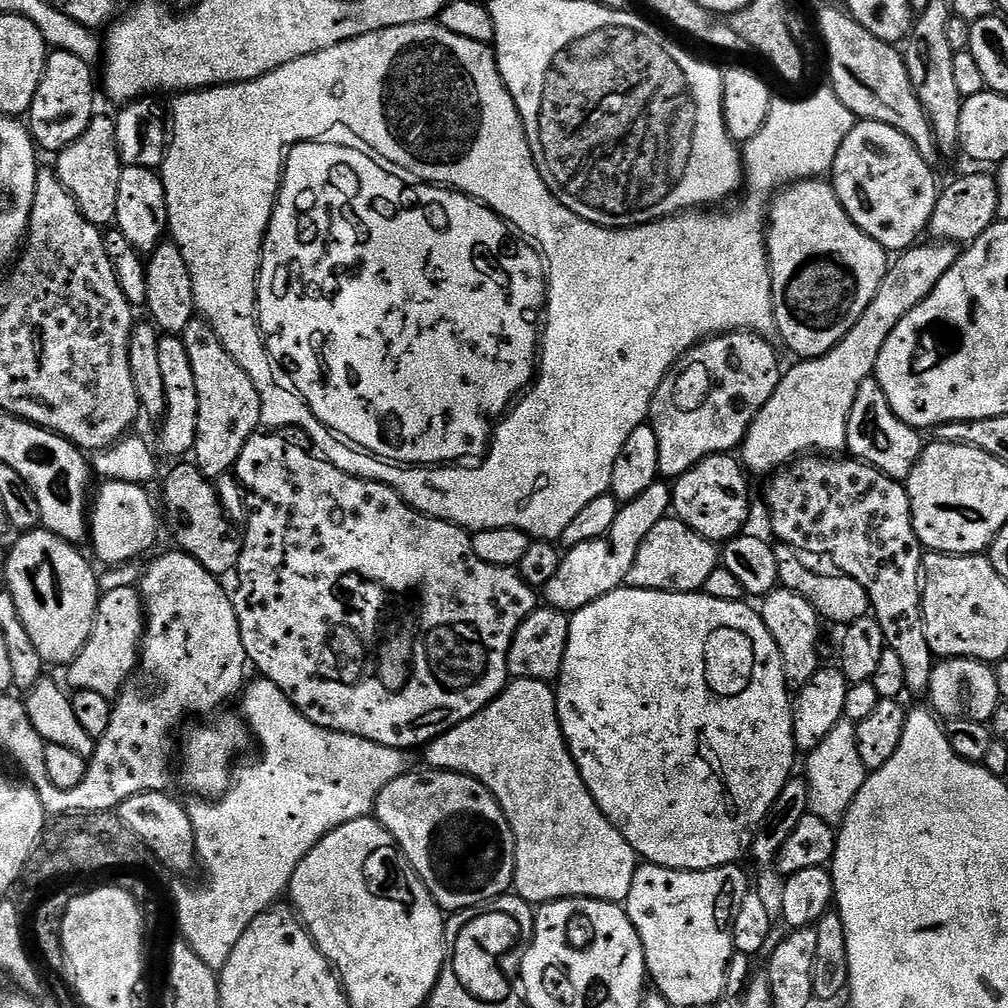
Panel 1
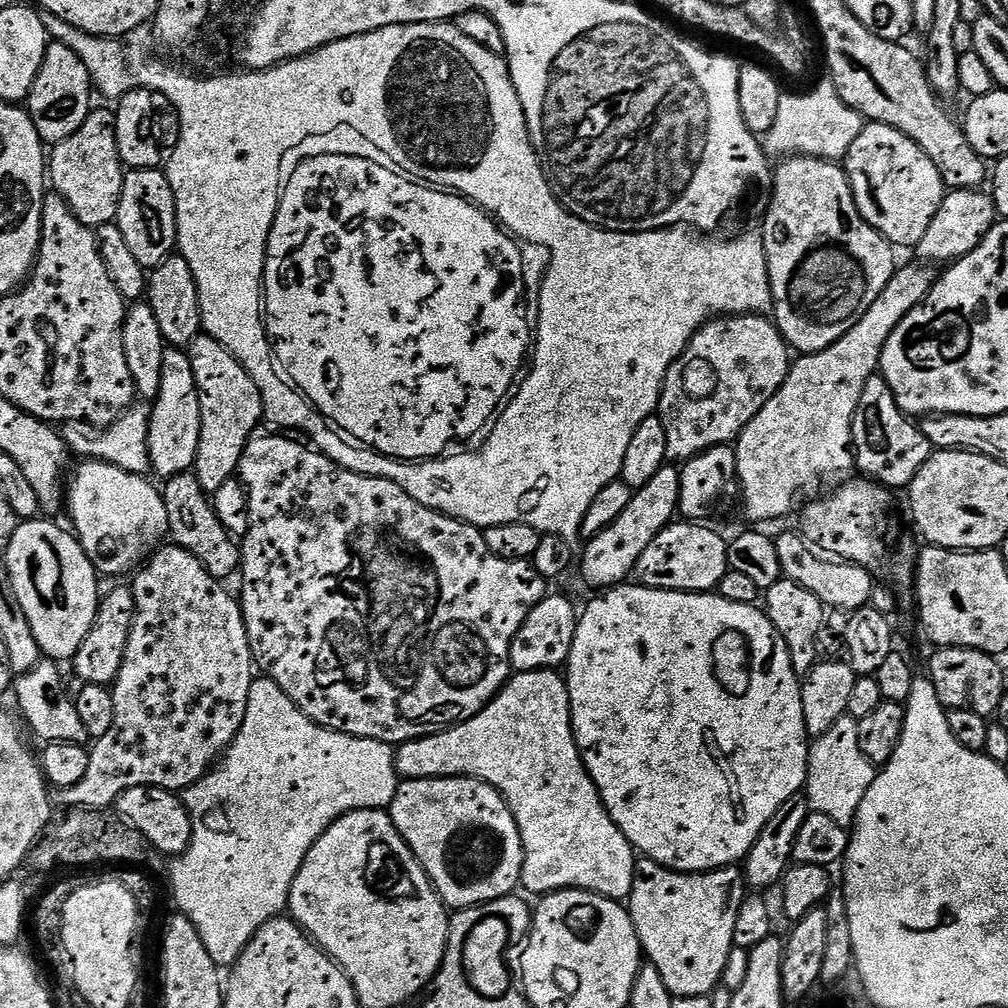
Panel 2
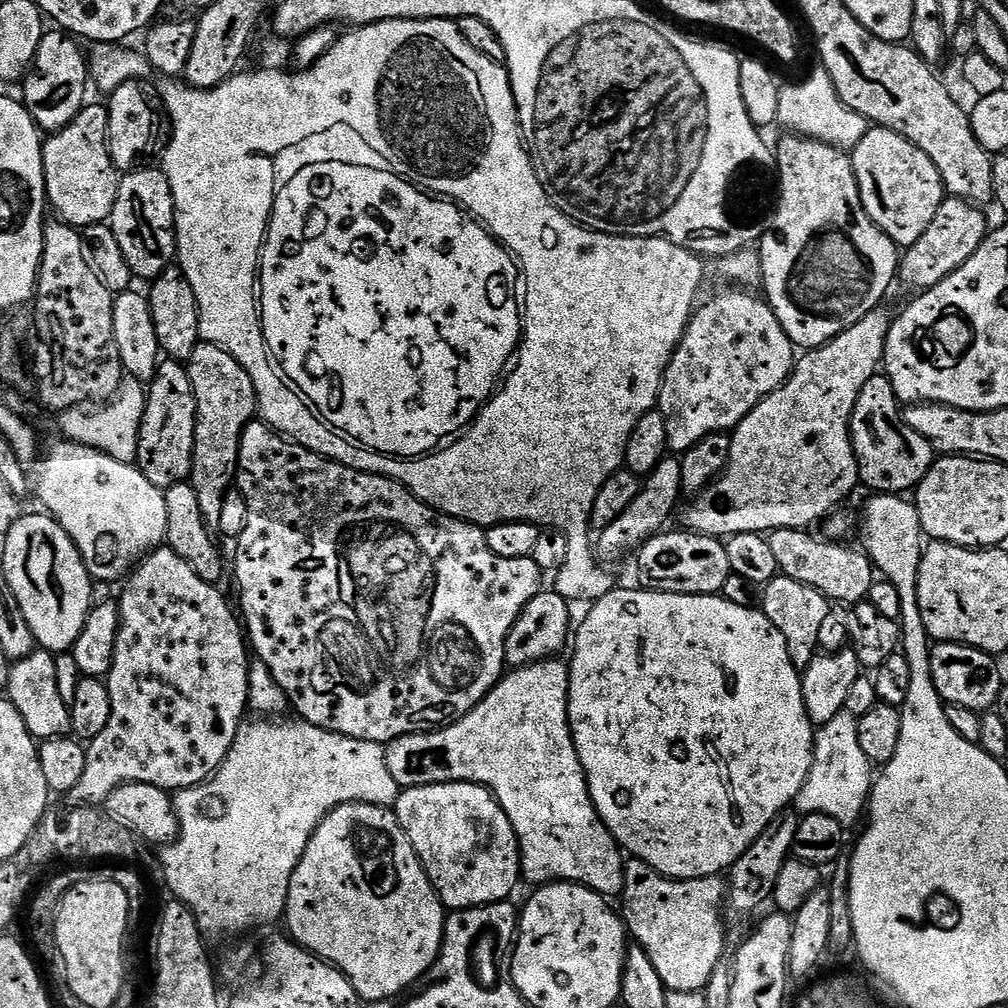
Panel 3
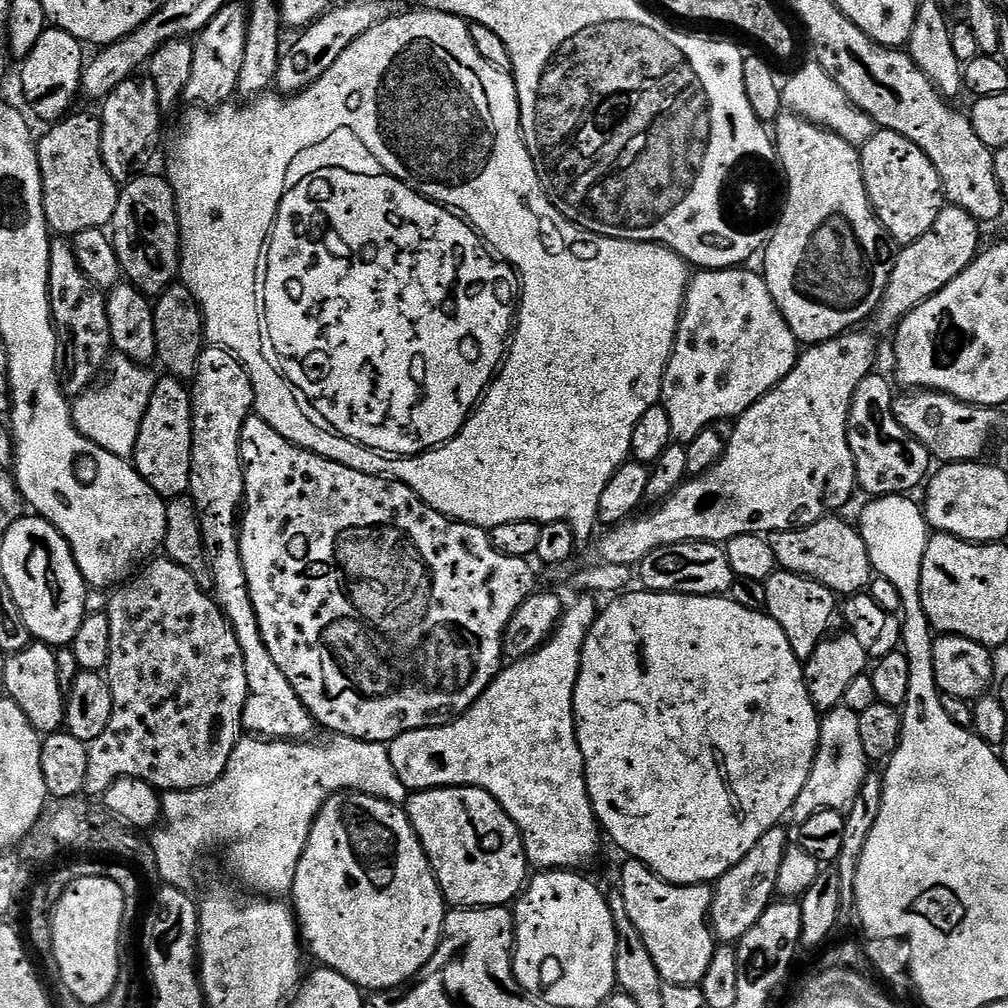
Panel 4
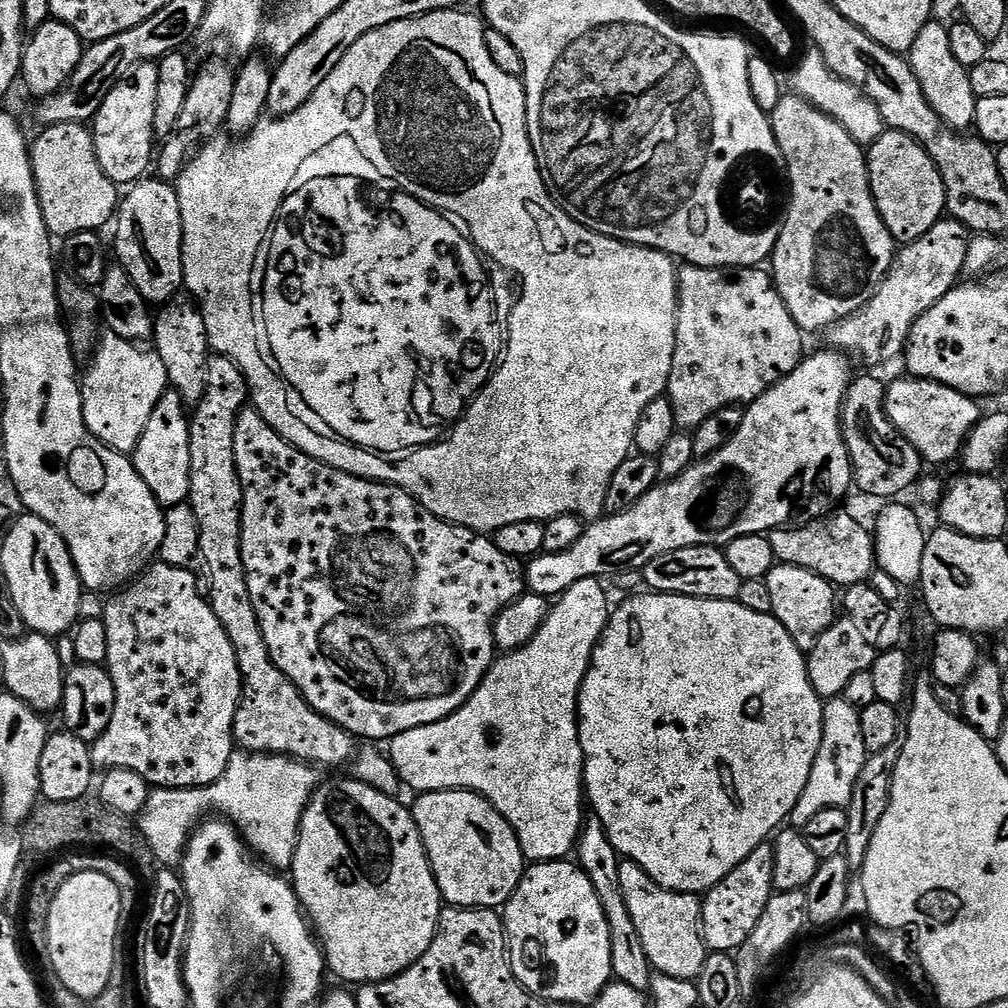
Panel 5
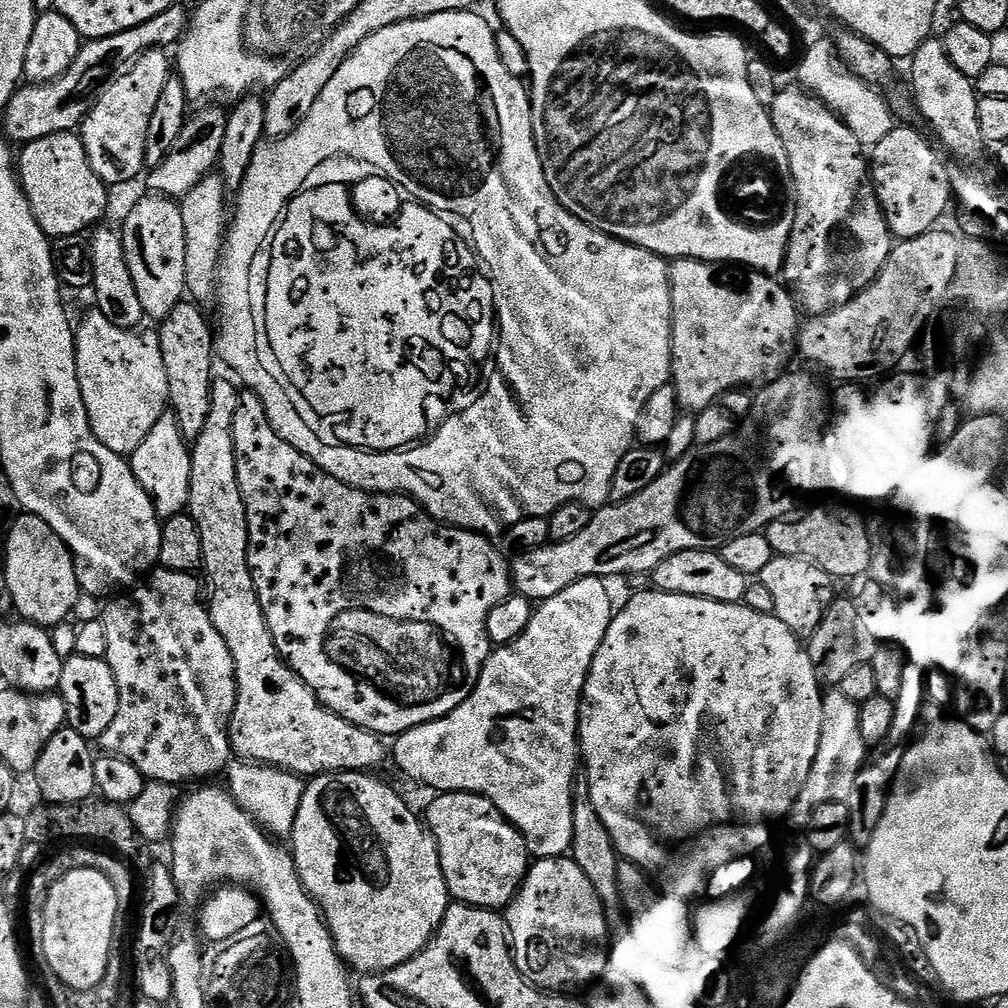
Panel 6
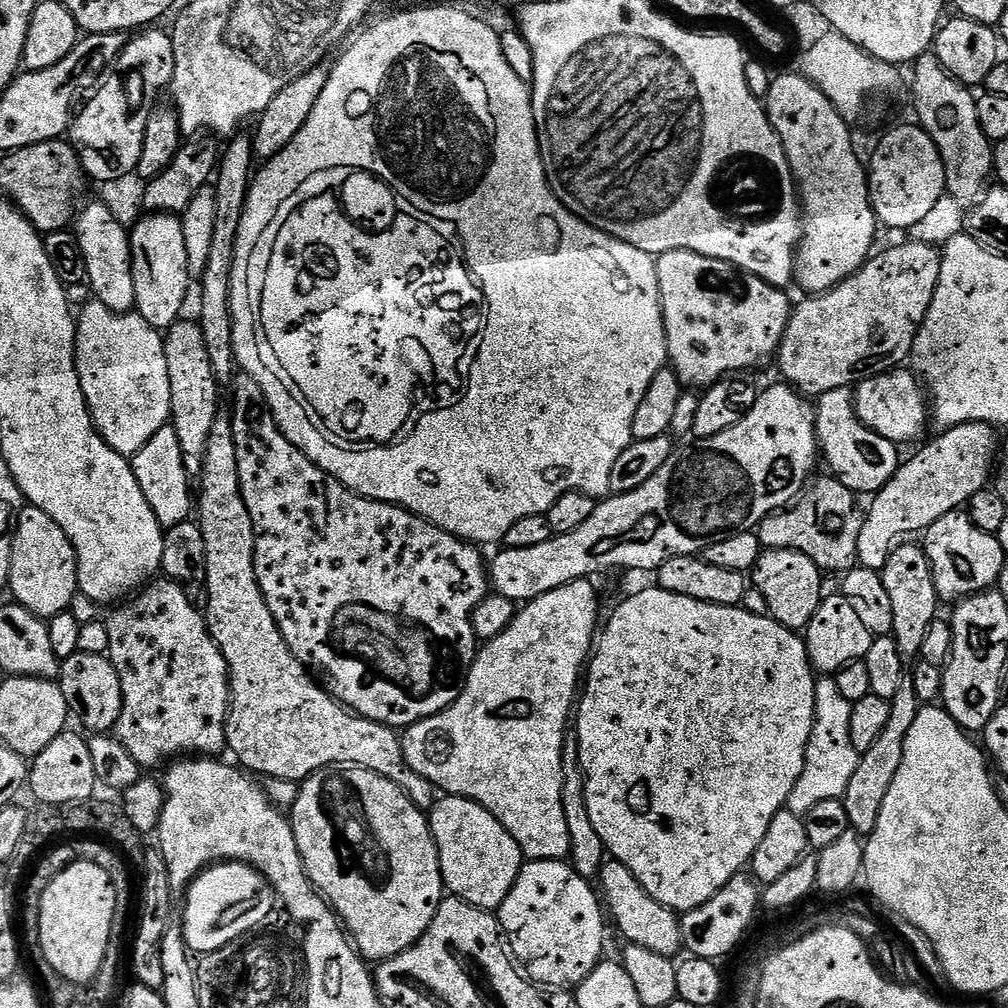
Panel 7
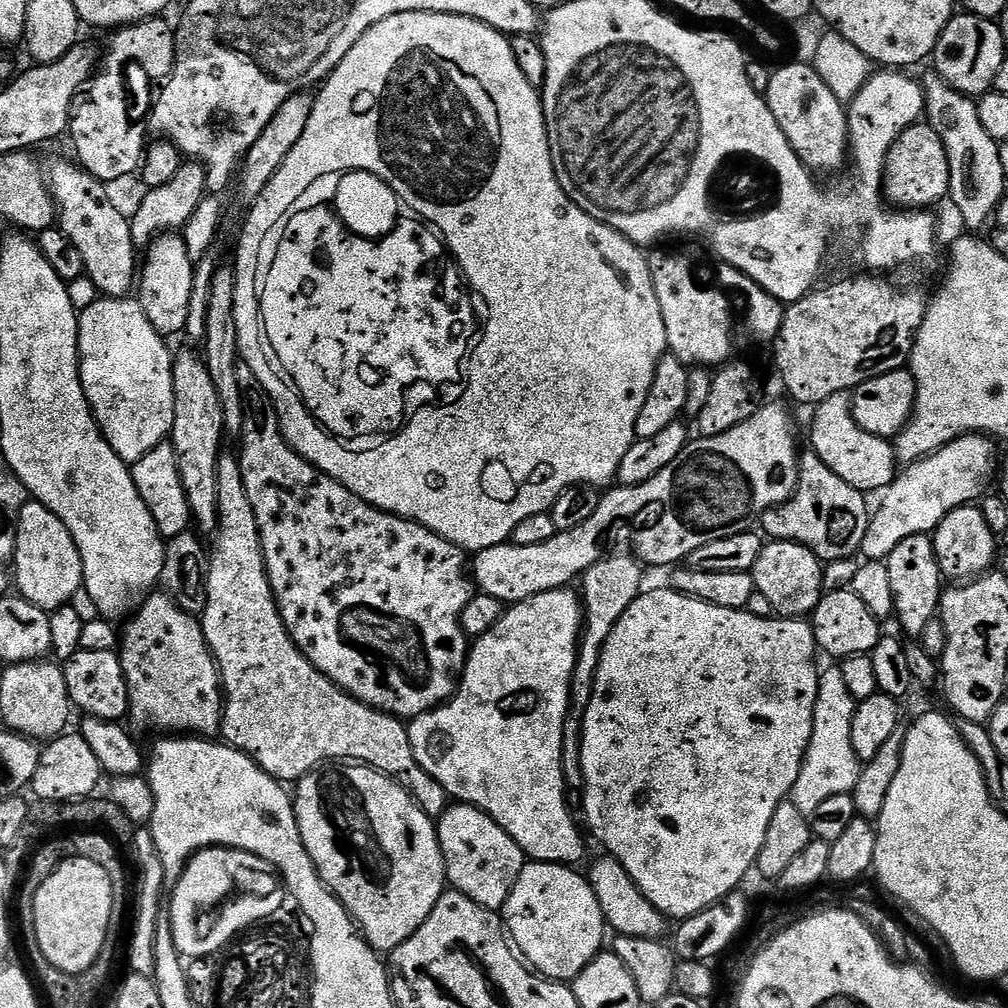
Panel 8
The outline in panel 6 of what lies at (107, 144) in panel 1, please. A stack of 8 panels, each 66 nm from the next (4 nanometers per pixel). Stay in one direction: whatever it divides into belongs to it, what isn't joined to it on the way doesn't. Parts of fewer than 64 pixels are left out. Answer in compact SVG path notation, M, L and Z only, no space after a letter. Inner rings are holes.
M75 131L46 134L44 138L23 145L18 152L18 175L20 189L30 202L30 210L34 210L38 226L42 226L42 230L50 238L87 233L93 226L99 225L103 221L100 219L108 212L109 185L102 178L98 178L98 174L94 174L94 166L90 166L86 146Z

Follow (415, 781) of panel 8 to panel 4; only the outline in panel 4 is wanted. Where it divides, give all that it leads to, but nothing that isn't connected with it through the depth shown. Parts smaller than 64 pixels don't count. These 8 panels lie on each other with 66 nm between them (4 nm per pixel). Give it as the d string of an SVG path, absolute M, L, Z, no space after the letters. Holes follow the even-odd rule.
M215 346L205 347L198 358L196 375L190 384L192 397L192 483L190 485L190 499L196 505L196 513L200 519L202 542L204 543L204 557L208 559L208 571L211 591L214 593L216 605L228 620L228 625L234 630L234 638L238 638L238 646L242 646L242 666L246 666L246 682L248 683L248 697L244 703L244 719L242 728L245 733L256 738L269 740L298 740L307 741L314 729L311 714L302 706L298 694L274 660L270 658L270 650L262 642L258 630L258 620L254 614L254 604L250 602L250 592L246 582L246 572L242 566L240 553L240 533L238 531L238 513L242 508L244 498L244 470L240 466L240 431L248 416L253 415L256 399L250 378L246 370L225 348Z

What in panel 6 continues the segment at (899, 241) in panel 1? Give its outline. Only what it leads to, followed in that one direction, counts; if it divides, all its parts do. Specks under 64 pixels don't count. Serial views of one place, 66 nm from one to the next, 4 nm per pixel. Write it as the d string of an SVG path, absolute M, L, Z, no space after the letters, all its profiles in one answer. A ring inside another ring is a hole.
M894 126L890 134L871 145L870 184L888 230L897 241L913 240L933 231L936 219L950 204L949 175L925 136L912 128Z

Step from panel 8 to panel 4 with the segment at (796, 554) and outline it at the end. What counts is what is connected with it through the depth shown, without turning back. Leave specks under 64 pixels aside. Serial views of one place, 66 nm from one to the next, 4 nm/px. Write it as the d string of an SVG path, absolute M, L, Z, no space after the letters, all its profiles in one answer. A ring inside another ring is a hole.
M777 570L764 581L766 590L766 612L786 630L786 638L790 638L790 646L800 661L806 662L814 654L820 641L829 635L828 623L832 615L837 615L838 600L829 588L814 582L805 576L793 572Z

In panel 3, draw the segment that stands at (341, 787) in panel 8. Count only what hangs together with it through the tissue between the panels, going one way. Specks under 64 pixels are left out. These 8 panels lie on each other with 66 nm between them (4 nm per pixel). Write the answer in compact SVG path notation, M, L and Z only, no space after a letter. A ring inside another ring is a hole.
M343 804L330 813L318 826L318 830L310 838L310 842L290 878L288 904L284 907L284 916L286 921L288 920L287 935L297 944L301 944L307 952L312 952L321 960L327 960L328 963L334 965L354 986L354 990L364 1002L390 1000L407 993L413 985L423 981L424 975L428 973L432 963L436 961L440 954L440 947L444 944L446 909L443 902L440 901L436 888L426 874L423 862L418 858L414 846L410 846L410 838L406 838L395 811L392 808L379 808L373 804Z

